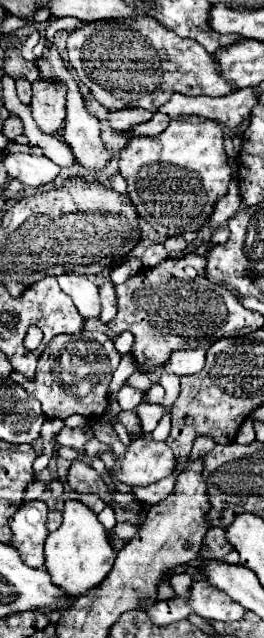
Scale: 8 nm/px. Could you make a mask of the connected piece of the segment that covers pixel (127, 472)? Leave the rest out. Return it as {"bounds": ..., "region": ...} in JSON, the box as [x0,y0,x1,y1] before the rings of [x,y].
{"bounds":[101,438,177,486],"region":[[[137,438],[127,446],[127,452],[123,458],[115,460],[113,450],[107,450],[101,460],[105,462],[111,476],[115,476],[117,482],[125,482],[129,486],[139,484],[151,484],[165,476],[169,476],[175,470],[177,456],[165,442],[145,440]]]}

